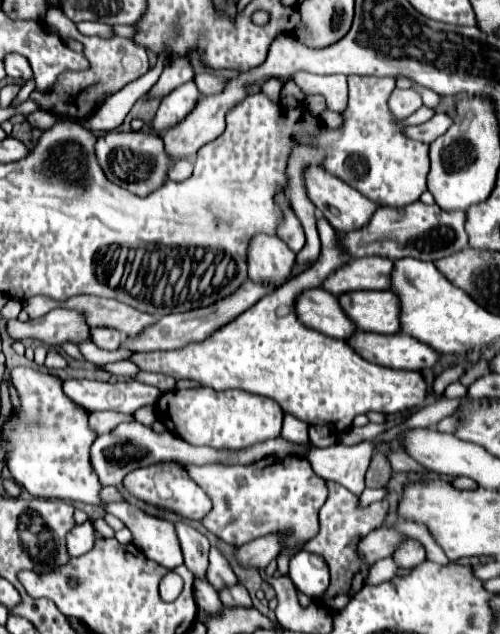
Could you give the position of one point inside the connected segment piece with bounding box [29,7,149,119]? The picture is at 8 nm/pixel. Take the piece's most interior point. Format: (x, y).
(75, 94)

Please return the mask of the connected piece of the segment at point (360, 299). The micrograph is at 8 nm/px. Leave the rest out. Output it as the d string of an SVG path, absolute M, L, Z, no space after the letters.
M351 291L337 299L357 329L373 333L399 331L399 299L391 291Z

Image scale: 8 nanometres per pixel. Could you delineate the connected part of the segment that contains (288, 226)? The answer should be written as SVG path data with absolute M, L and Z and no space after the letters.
M277 191L275 195L275 203L281 207L283 211L283 219L277 223L277 237L283 239L291 251L299 253L301 247L305 245L305 235L303 235L303 227L301 227L301 221L295 217L289 201L287 201L287 195L283 191Z

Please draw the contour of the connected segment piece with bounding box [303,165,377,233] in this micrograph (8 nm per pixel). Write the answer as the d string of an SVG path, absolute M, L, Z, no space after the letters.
M309 165L305 167L305 191L307 191L307 197L313 201L313 205L321 211L321 215L341 233L347 233L347 231L355 231L359 227L363 227L371 215L375 213L377 205L371 203L365 195L359 195L353 187L349 187L347 183L343 183L339 177L327 173L325 167L321 165Z

